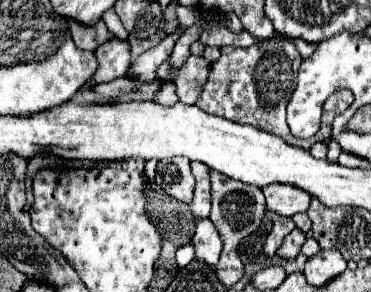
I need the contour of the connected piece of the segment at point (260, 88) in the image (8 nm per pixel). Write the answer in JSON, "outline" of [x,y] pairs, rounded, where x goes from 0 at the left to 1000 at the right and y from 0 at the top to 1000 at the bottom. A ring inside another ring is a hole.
{"outline":[[[765,130],[749,151],[760,164],[744,164],[733,178],[717,171],[712,144],[695,144],[674,164],[604,158],[598,192],[566,233],[566,267],[561,267],[550,315],[544,315],[528,363],[561,390],[636,411],[642,425],[674,425],[695,445],[744,459],[760,479],[771,479],[776,493],[792,493],[803,507],[830,514],[846,486],[884,486],[889,425],[911,390],[922,390],[949,356],[949,322],[922,322],[922,315],[889,322],[879,342],[879,363],[873,363],[868,445],[857,445],[857,459],[836,476],[792,473],[782,459],[776,425],[771,425],[771,363],[776,363],[776,342],[792,315],[792,288],[803,267],[803,233],[809,233],[814,192],[782,137]]]}

